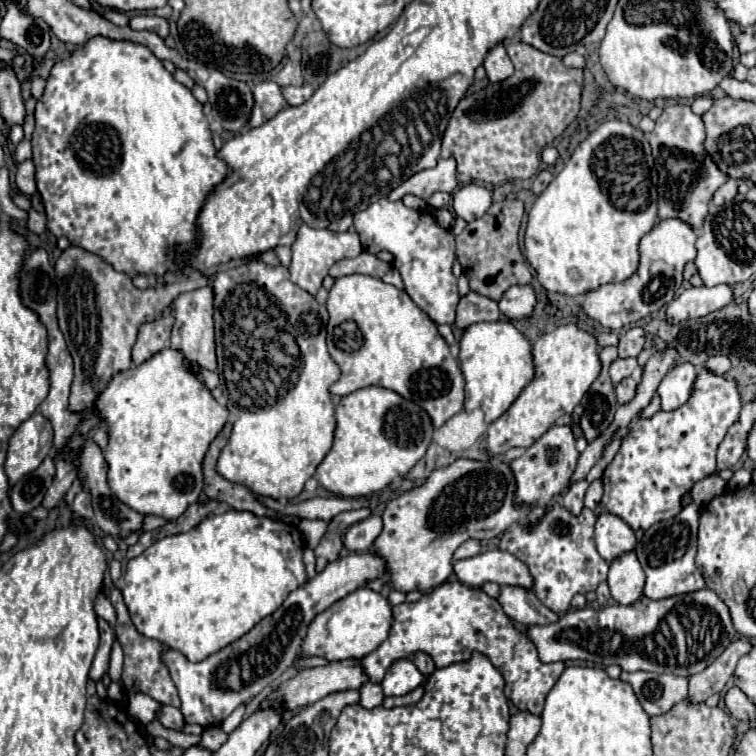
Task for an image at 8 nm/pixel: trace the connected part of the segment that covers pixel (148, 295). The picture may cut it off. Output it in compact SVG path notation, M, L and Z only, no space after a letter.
M69 246L67 250L63 250L55 270L59 280L57 320L67 342L67 350L71 352L75 362L69 410L81 414L81 422L69 438L67 450L79 454L91 430L103 422L97 416L95 408L99 394L109 386L115 374L131 368L131 348L135 344L139 326L143 322L153 322L155 318L161 318L161 314L171 306L177 294L203 288L207 280L199 272L193 272L191 276L179 274L179 278L167 282L165 286L137 290L131 284L129 276L117 272L113 266L107 266L99 256L77 246Z

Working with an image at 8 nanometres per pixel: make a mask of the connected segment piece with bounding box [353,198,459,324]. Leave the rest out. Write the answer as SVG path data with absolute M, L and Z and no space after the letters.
M381 198L367 210L355 214L353 224L367 252L377 254L389 250L395 256L393 264L401 272L405 292L435 324L455 322L459 292L457 278L451 272L455 262L455 236L449 230L441 228L431 214L407 208L401 200L391 202L387 198Z

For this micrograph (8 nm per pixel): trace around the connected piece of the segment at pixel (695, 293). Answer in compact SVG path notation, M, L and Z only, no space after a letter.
M699 286L699 288L687 288L675 302L667 308L667 318L671 322L681 322L687 318L701 318L715 310L725 308L733 300L733 288L731 286Z

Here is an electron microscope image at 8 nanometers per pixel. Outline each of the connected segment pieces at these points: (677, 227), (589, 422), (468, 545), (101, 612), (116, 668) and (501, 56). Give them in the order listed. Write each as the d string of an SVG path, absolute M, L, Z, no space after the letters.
M679 218L659 220L639 244L639 270L619 284L605 284L593 292L587 292L587 300L583 304L585 312L603 326L619 330L661 310L675 298L675 286L681 286L683 282L683 266L695 258L695 242L697 232L691 230L687 222L679 222Z
M607 346L601 350L601 374L581 400L581 406L585 408L581 416L581 430L587 442L593 442L595 438L599 438L599 434L603 434L603 430L607 430L611 418L615 416L615 410L619 408L615 386L609 378L609 366L611 362L615 362L615 358L618 358L617 346Z
M467 540L463 542L463 546L457 548L457 552L453 554L455 560L463 560L463 558L473 558L481 552L481 542L479 540Z
M105 592L99 594L99 598L95 602L95 612L97 612L99 618L105 618L111 626L115 624L115 610L113 610L113 606L111 606L111 602L109 602L109 598L107 598Z
M115 640L113 652L111 652L111 666L109 666L109 676L113 682L121 680L121 670L123 670L123 652L121 652L119 642Z
M497 44L493 50L489 50L483 66L491 82L503 82L513 74L513 62L509 60L503 44Z

